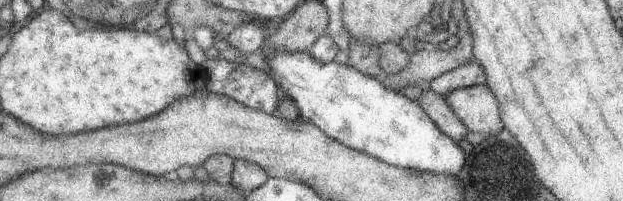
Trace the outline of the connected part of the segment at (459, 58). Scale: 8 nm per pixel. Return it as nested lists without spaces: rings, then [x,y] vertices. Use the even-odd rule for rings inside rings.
[[[468,32],[459,34],[458,45],[442,51],[439,47],[421,45],[410,54],[409,65],[398,74],[388,74],[382,84],[396,91],[403,86],[429,83],[433,78],[458,68],[461,64],[473,61],[471,46],[473,45]]]

